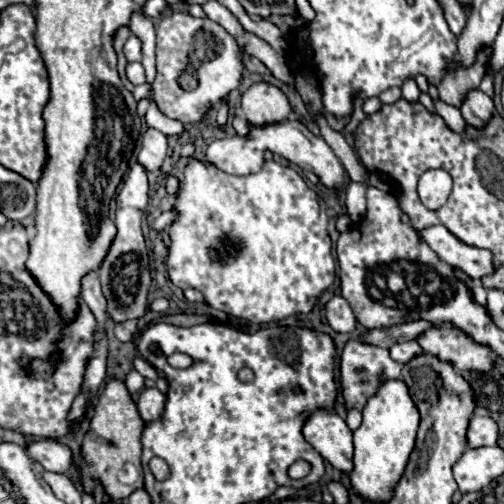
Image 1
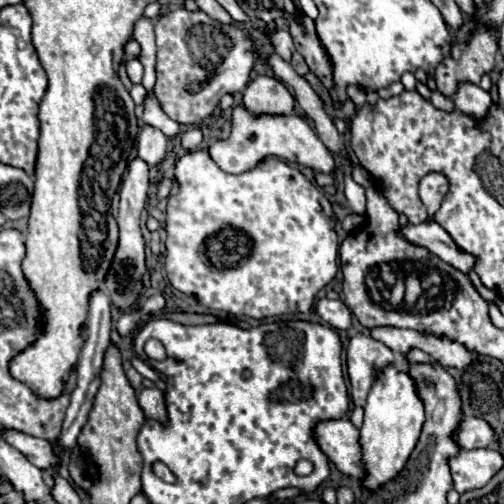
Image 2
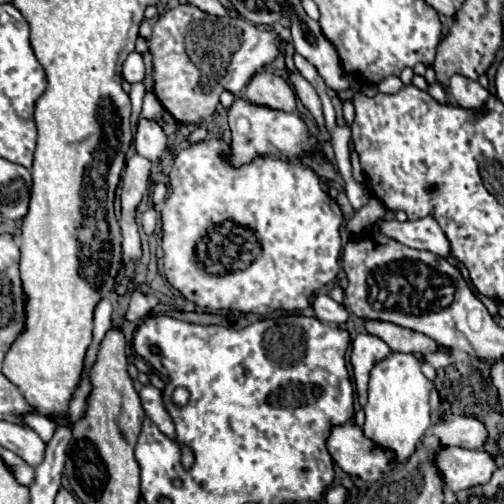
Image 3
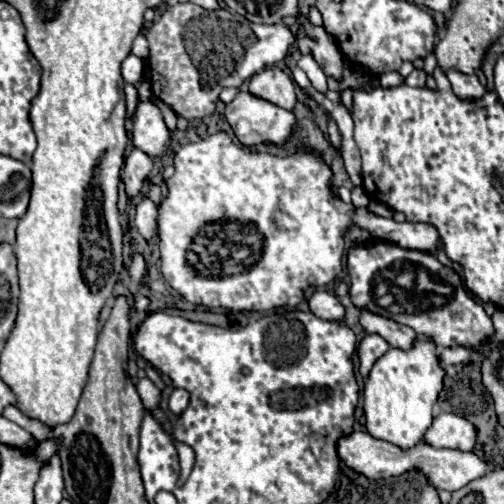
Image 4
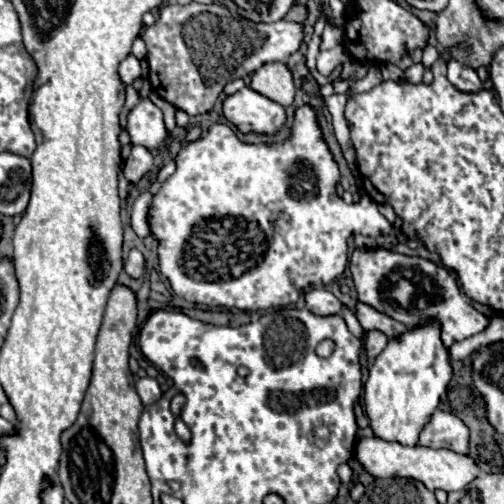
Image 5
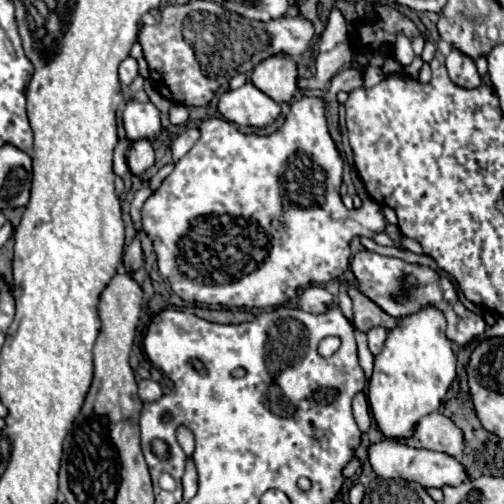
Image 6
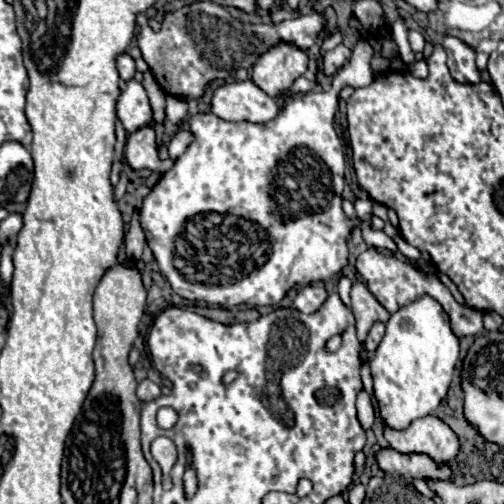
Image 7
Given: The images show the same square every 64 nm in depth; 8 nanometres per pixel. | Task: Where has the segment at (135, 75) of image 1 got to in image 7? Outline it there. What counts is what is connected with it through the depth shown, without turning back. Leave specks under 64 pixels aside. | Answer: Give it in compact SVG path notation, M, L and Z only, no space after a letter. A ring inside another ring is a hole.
M126 52L120 54L120 56L116 58L116 68L118 68L122 80L130 80L130 78L134 78L136 66L134 66L134 60L132 60L130 54L126 54Z

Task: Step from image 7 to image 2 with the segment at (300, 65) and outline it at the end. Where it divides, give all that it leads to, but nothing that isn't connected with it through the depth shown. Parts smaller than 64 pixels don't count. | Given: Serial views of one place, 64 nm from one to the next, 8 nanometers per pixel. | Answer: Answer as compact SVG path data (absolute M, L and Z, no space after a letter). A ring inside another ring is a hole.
M256 76L246 88L242 104L252 114L294 114L294 96L274 76Z

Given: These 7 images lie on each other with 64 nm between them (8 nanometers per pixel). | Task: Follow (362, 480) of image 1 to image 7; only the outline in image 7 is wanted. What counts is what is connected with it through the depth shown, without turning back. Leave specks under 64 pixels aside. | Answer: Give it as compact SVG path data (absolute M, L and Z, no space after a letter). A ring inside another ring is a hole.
M418 296L398 312L390 314L386 334L370 358L374 398L382 420L396 430L406 428L414 418L428 416L446 396L454 366L458 362L460 338L454 334L448 314L432 296Z

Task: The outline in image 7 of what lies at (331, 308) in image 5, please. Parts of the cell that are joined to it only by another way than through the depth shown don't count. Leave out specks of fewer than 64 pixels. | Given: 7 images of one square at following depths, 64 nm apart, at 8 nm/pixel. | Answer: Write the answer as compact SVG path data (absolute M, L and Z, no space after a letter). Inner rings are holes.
M304 286L296 292L294 300L292 300L292 308L296 308L298 312L304 312L304 314L310 314L310 312L316 312L322 302L326 300L328 292L324 286Z

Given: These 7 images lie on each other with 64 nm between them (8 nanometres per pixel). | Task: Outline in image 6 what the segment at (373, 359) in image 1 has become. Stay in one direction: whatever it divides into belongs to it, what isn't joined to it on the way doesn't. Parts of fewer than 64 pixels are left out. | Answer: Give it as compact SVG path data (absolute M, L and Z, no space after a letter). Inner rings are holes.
M376 326L376 328L372 328L370 332L368 332L368 348L370 348L370 352L376 356L380 350L382 350L382 346L384 346L384 340L386 340L386 328L380 328L380 326Z

